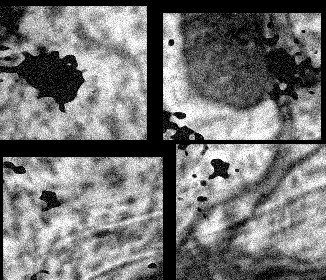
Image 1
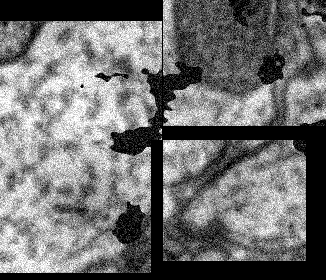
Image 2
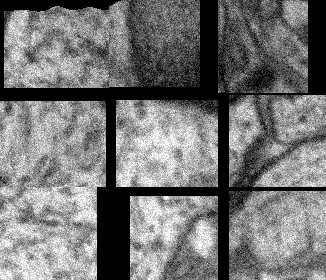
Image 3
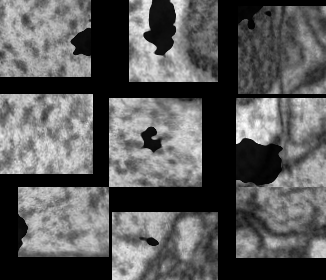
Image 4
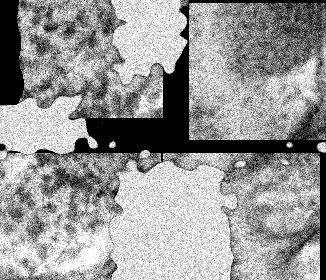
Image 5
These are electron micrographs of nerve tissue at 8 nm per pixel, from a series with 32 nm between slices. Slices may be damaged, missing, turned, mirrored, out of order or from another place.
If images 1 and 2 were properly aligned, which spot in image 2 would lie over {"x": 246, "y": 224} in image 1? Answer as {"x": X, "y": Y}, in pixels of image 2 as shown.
{"x": 190, "y": 202}

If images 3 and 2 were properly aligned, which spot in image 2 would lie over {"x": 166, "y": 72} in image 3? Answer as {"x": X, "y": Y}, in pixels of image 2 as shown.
{"x": 209, "y": 67}

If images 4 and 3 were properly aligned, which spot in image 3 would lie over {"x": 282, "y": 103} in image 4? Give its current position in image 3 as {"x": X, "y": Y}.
{"x": 264, "y": 113}

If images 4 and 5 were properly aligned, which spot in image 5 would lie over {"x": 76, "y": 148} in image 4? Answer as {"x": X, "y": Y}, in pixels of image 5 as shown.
{"x": 119, "y": 160}

